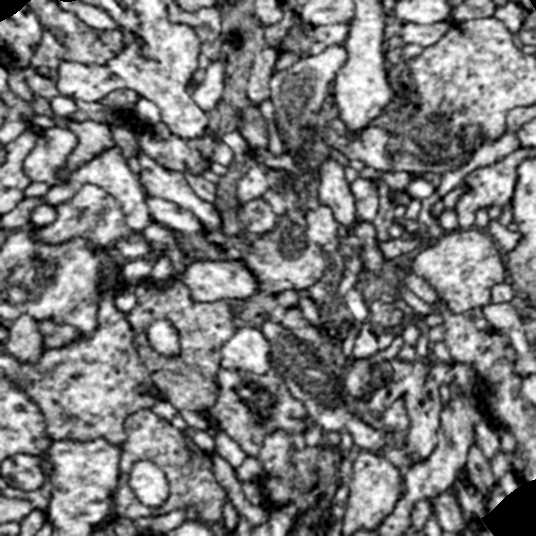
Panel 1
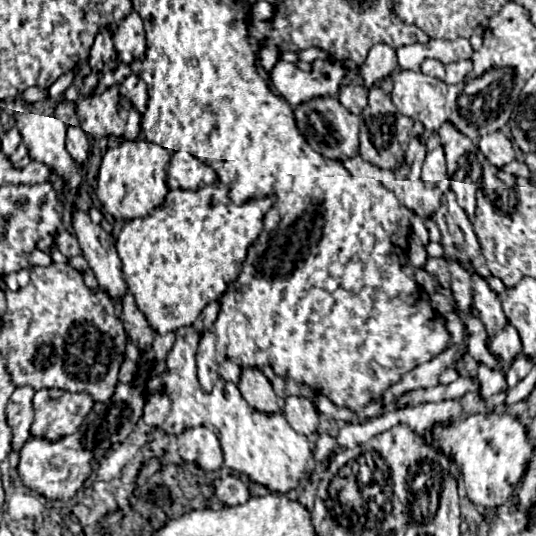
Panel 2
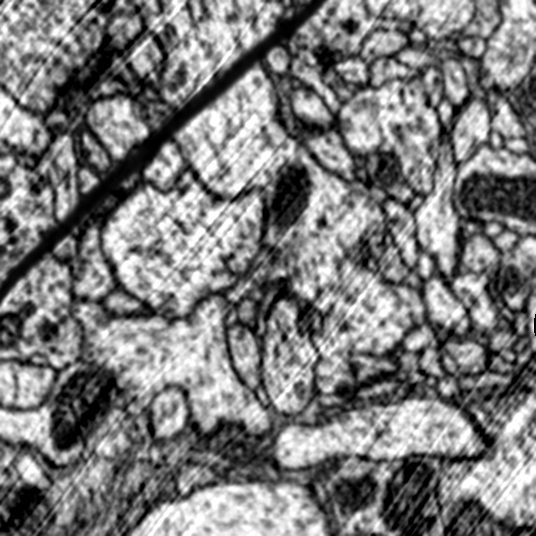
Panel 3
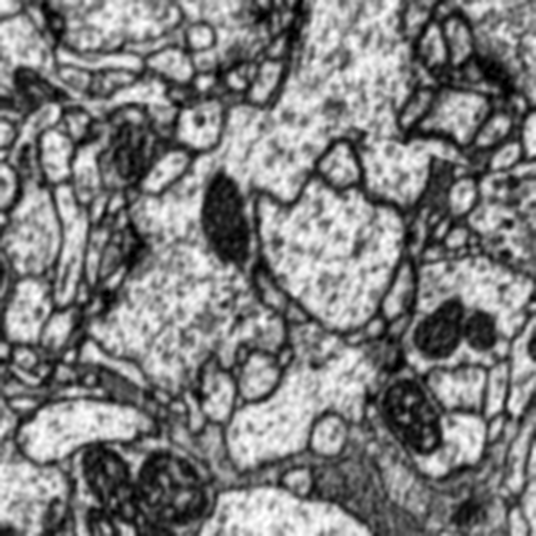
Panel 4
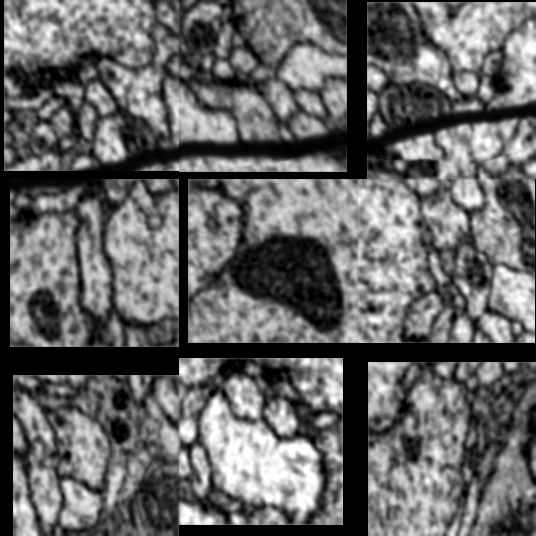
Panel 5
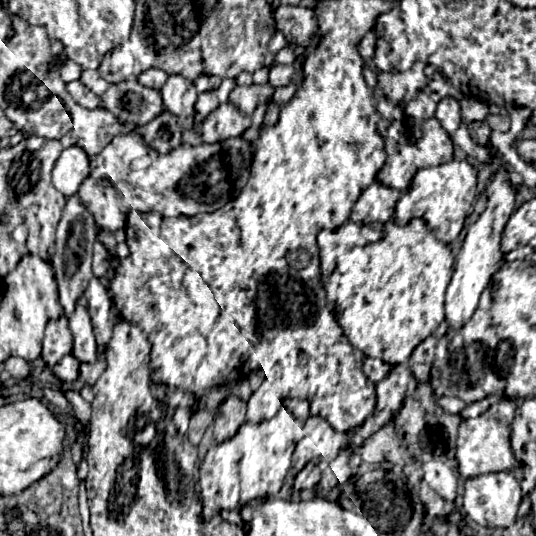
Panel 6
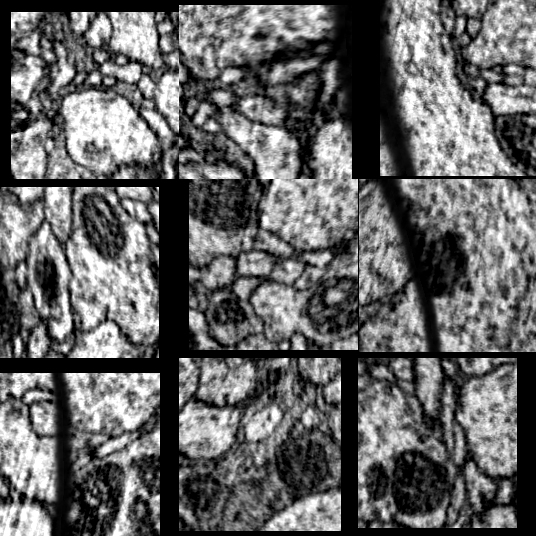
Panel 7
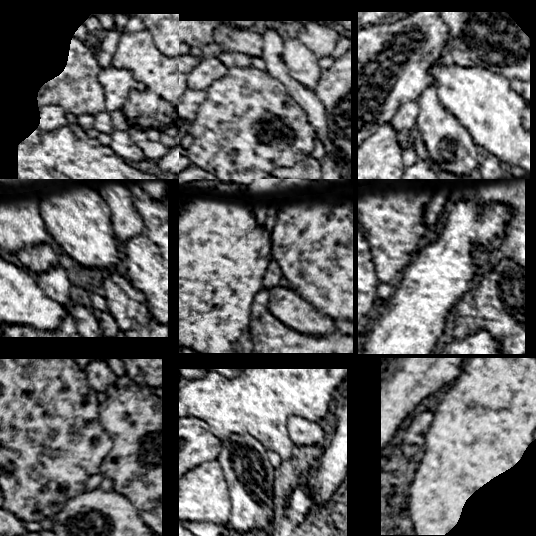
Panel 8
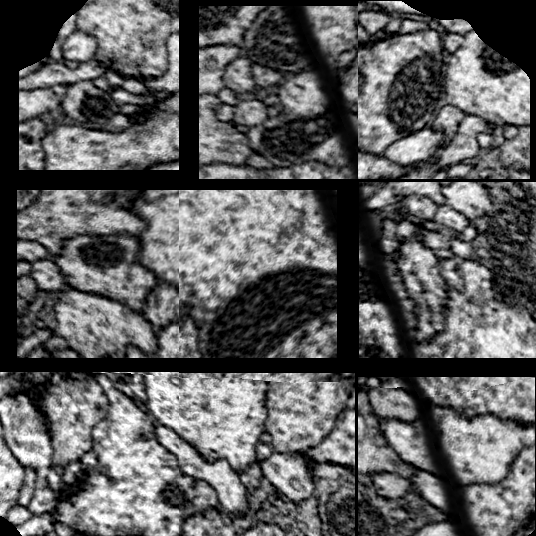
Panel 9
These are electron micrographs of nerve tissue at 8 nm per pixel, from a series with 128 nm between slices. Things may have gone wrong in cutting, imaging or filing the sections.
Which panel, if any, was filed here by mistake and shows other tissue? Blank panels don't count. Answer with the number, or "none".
1

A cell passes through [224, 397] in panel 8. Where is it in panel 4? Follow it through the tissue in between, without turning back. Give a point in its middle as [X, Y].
[329, 379]

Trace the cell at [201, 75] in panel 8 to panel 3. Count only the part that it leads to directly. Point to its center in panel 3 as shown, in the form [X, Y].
[415, 58]

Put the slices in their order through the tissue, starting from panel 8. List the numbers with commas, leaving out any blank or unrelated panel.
8, 3, 4, 2, 7, 6, 5, 9

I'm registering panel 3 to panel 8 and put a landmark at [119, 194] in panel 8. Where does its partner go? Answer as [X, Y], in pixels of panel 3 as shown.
[175, 149]

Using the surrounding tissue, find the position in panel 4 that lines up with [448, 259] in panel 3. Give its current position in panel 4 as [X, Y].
[62, 258]

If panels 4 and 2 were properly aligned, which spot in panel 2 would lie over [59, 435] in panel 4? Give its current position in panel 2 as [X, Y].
[471, 458]

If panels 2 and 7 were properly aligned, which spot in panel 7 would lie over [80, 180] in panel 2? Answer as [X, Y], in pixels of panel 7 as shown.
[288, 155]

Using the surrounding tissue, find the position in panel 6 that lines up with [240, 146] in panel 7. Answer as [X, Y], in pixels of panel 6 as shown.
[524, 180]

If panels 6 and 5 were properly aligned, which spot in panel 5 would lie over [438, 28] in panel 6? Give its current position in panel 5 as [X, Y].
[83, 12]

